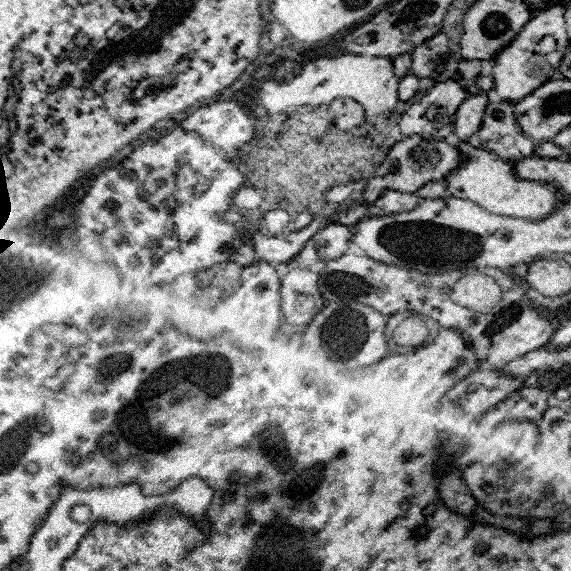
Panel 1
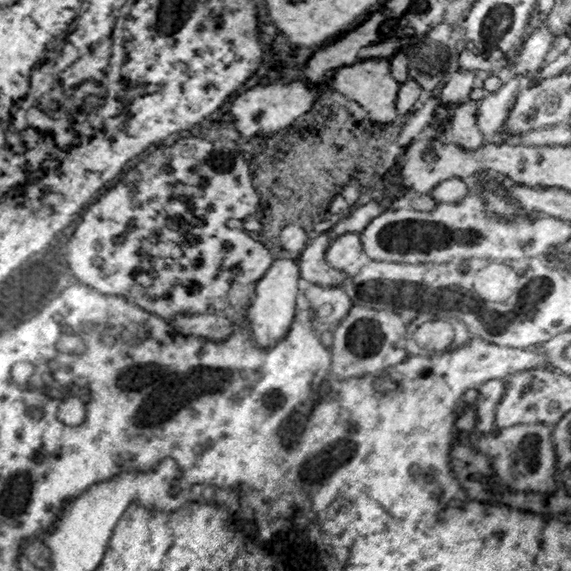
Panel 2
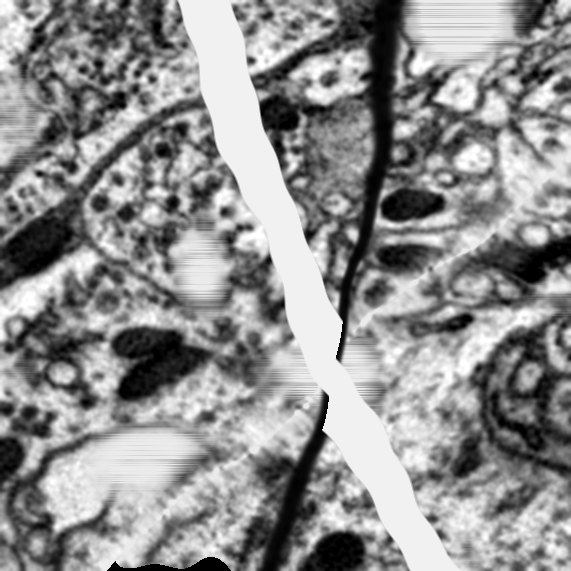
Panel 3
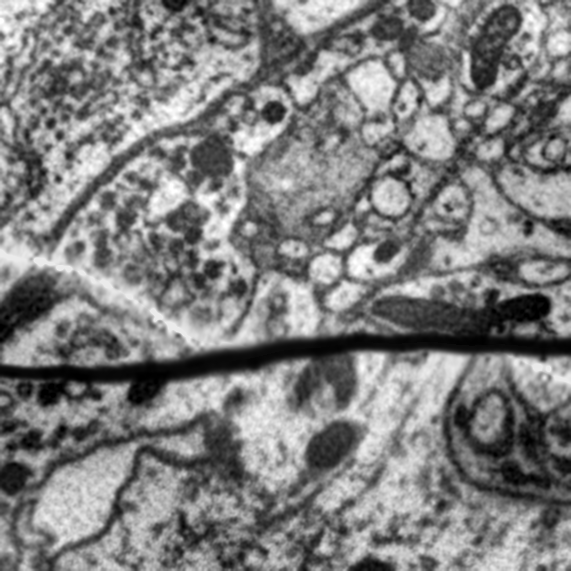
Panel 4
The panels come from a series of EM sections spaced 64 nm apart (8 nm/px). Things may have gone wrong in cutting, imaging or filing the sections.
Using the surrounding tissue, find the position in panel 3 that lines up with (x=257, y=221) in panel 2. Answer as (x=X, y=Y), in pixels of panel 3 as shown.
(x=304, y=181)

